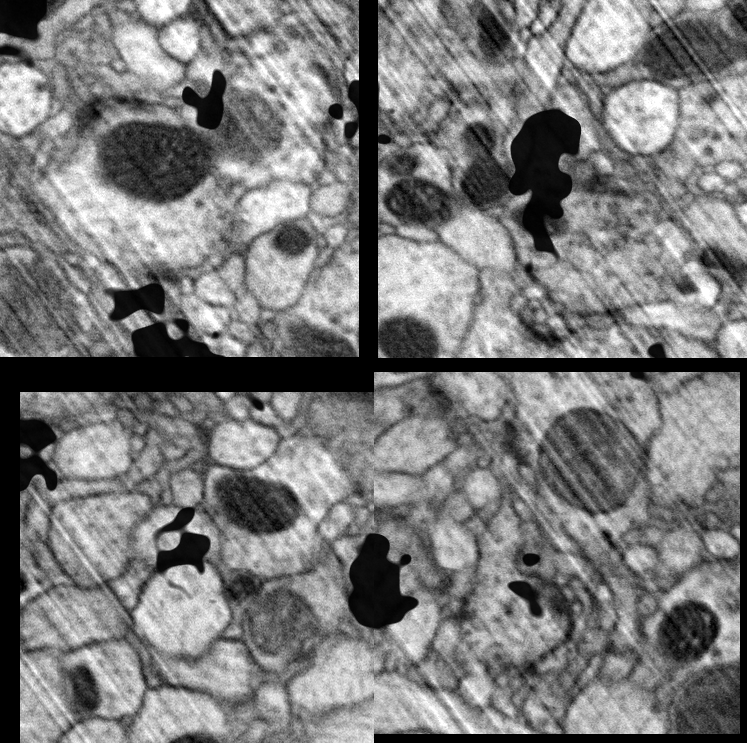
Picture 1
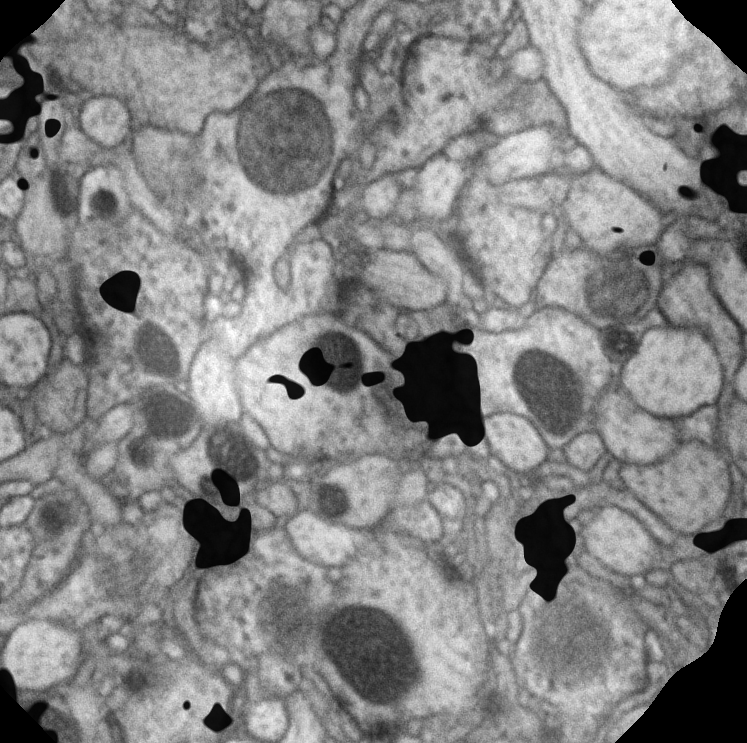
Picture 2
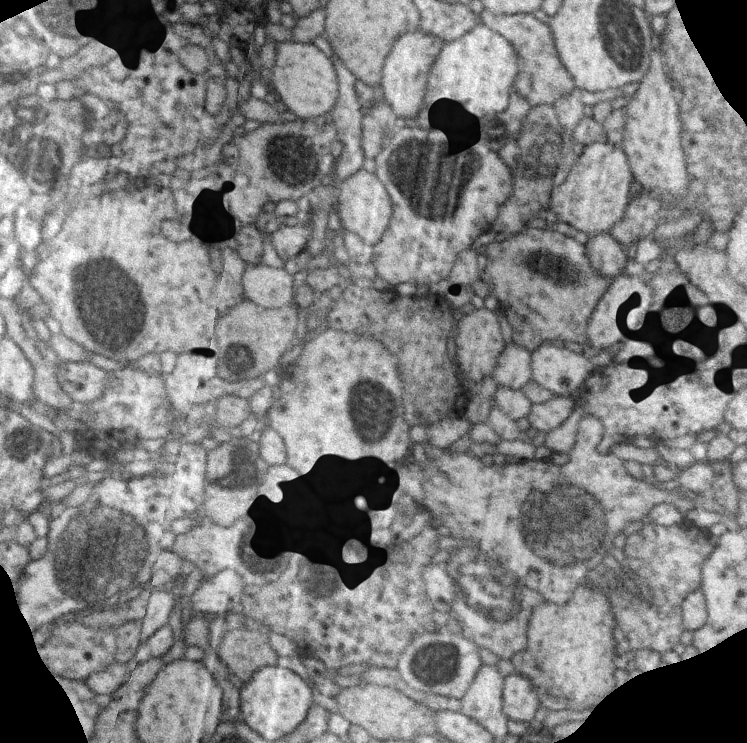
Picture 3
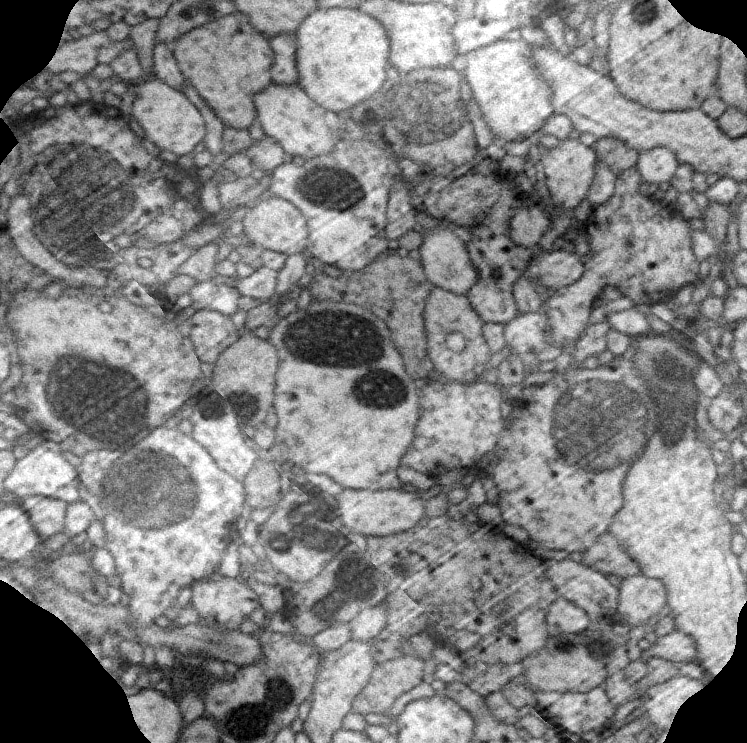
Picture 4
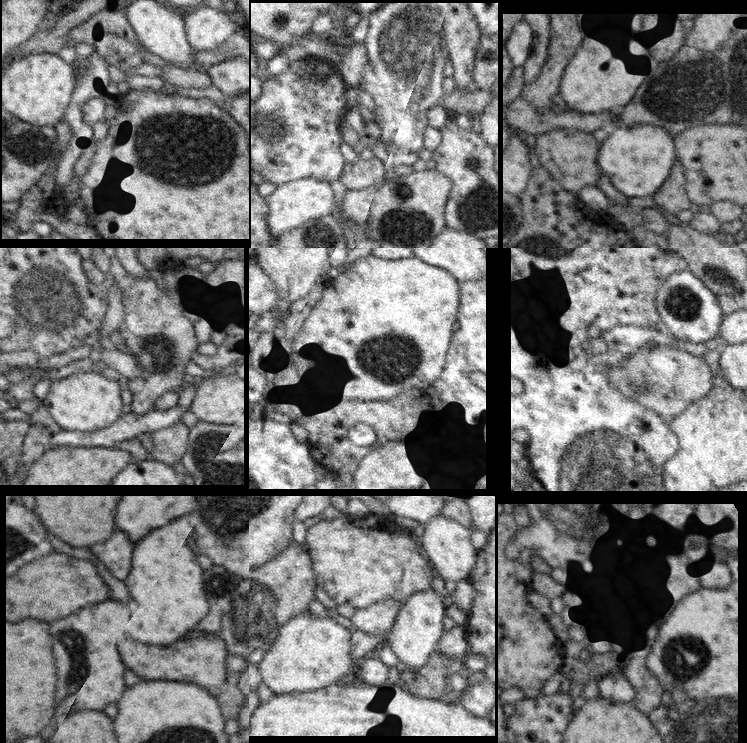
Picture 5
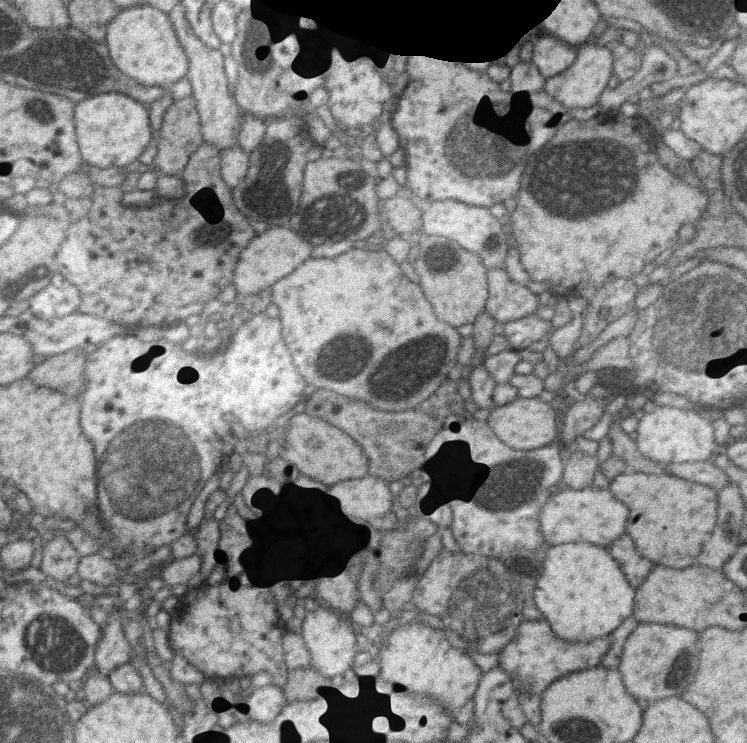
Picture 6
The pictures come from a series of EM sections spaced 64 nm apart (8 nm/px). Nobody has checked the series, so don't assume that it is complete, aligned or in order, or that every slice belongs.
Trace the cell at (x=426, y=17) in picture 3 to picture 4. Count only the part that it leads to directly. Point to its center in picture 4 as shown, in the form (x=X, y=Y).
(x=284, y=69)

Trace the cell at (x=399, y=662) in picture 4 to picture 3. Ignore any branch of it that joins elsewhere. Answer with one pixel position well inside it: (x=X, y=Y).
(x=243, y=643)

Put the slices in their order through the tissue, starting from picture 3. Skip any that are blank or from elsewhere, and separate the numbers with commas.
3, 5, 2, 1, 6, 4

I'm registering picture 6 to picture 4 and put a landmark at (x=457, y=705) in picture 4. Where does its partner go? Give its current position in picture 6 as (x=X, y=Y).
(x=114, y=165)

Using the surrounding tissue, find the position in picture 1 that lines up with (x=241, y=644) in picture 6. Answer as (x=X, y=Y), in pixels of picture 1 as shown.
(x=497, y=635)

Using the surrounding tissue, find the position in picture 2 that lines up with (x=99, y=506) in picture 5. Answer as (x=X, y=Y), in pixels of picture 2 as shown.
(x=679, y=473)

